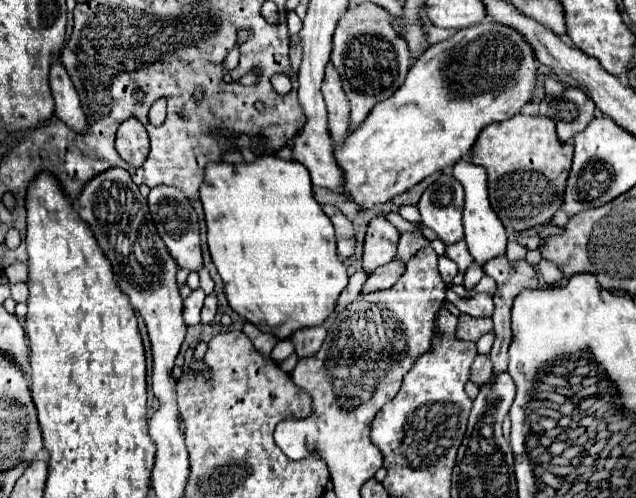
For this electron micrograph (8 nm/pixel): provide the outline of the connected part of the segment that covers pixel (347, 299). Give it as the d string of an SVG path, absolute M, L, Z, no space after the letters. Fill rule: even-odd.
M360 269L360 271L356 271L352 277L350 277L350 283L346 285L346 289L342 291L342 295L340 295L340 299L338 299L338 305L336 305L336 313L340 313L346 305L350 305L356 297L358 297L358 293L362 291L362 285L366 283L366 279L368 279L368 271L364 271L364 269Z

